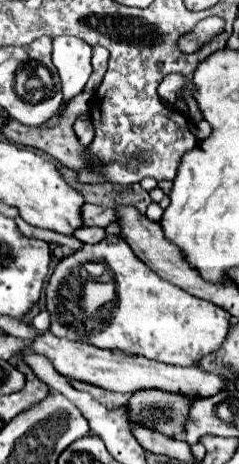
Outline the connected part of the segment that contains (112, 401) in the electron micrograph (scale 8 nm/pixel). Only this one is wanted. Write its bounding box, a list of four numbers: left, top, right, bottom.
[72,382,128,406]

